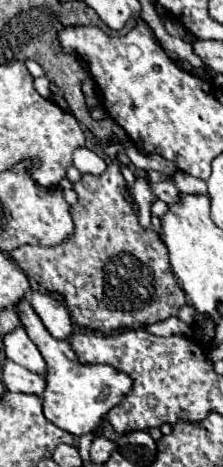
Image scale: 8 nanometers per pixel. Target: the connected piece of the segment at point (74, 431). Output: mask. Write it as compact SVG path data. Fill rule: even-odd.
M23 299L17 305L17 309L19 309L19 317L21 317L21 323L23 323L27 335L39 347L39 351L49 367L47 377L45 377L47 387L43 393L45 417L75 437L101 431L103 419L131 391L133 379L127 373L117 371L111 365L81 365L75 357L75 351L71 349L71 345L67 341L59 341L59 339L51 337L51 333L45 329L45 325L41 323L41 319L37 317L37 313L33 311L33 307L29 305L27 299Z

